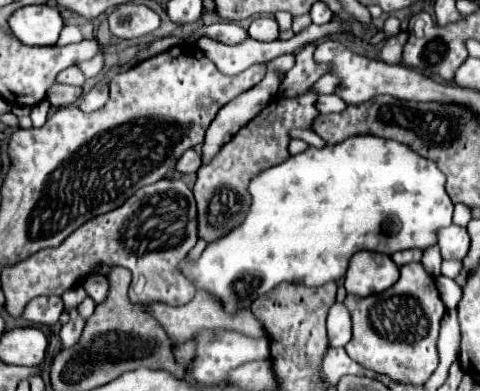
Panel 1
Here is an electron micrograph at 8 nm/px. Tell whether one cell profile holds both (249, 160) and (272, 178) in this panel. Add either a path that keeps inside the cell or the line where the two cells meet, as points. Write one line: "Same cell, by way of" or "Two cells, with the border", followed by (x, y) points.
Two cells, with the border (241, 223), (243, 223), (247, 213), (250, 211), (252, 201), (248, 190), (250, 182), (263, 171), (284, 163), (290, 156)

